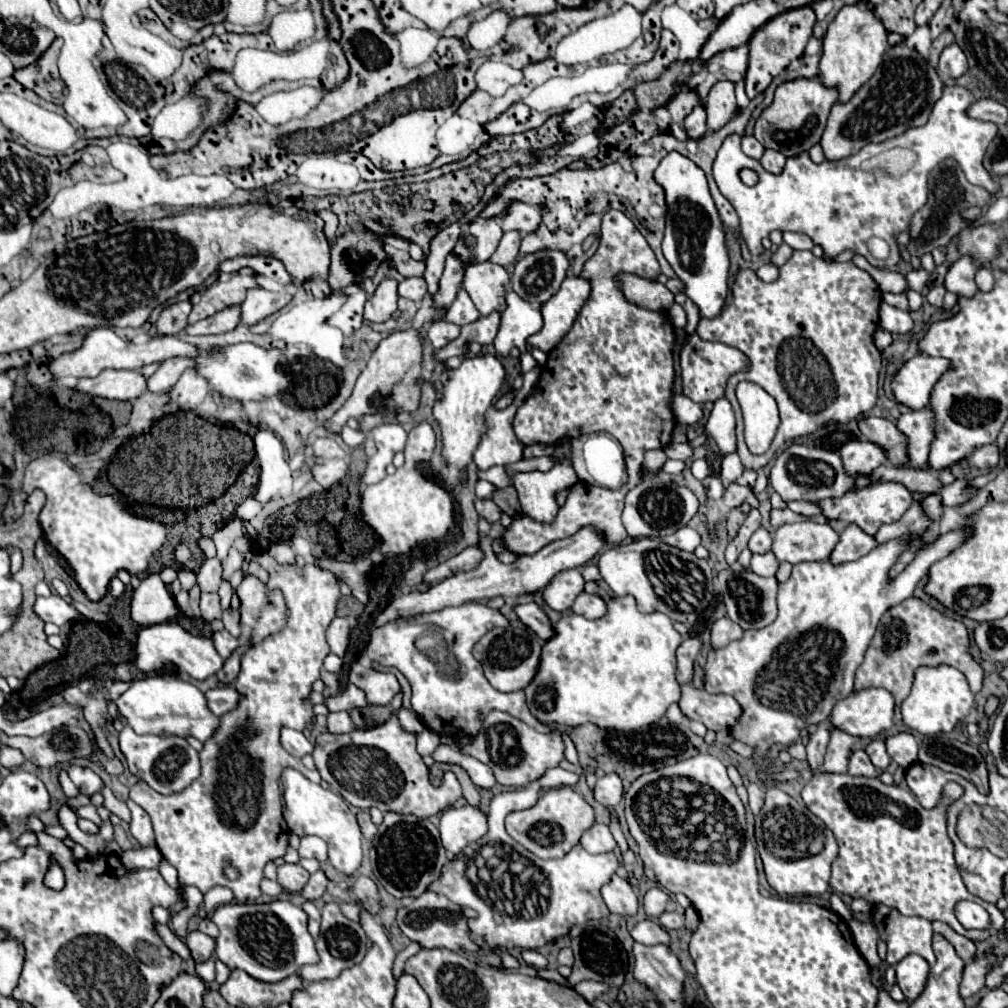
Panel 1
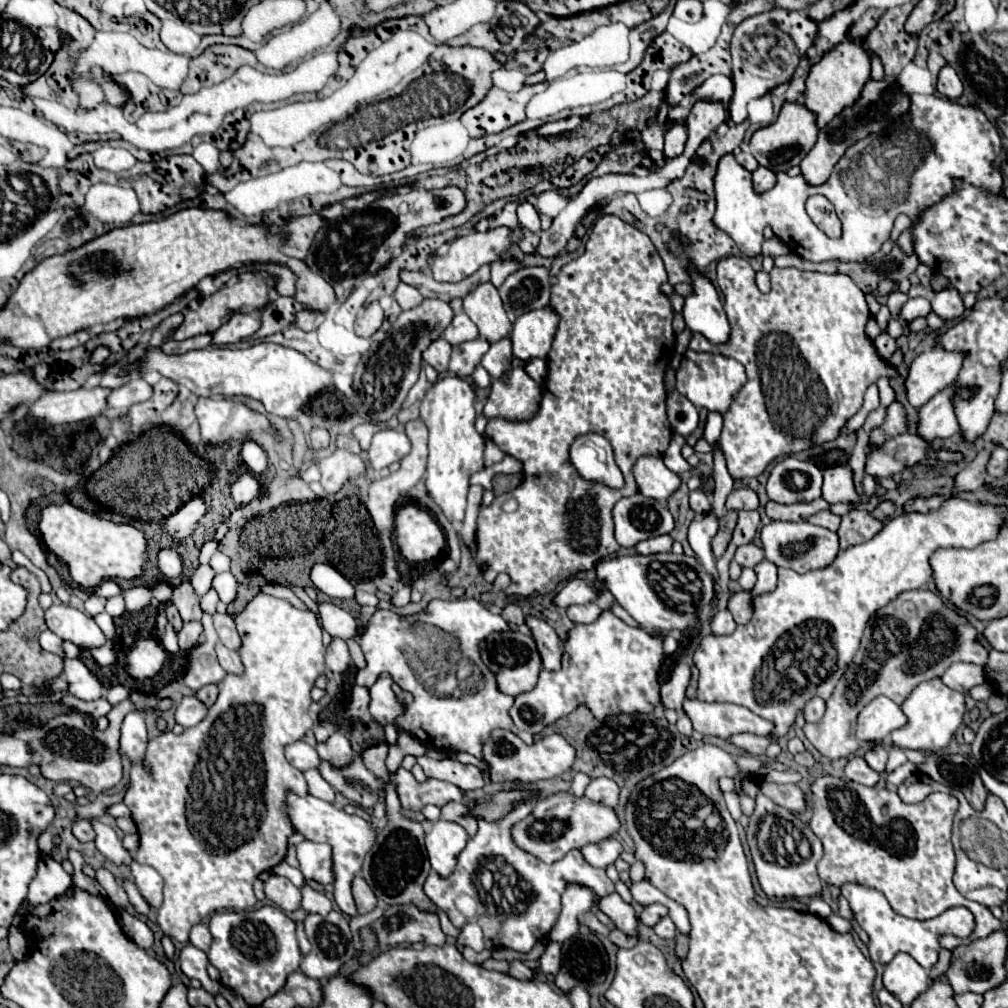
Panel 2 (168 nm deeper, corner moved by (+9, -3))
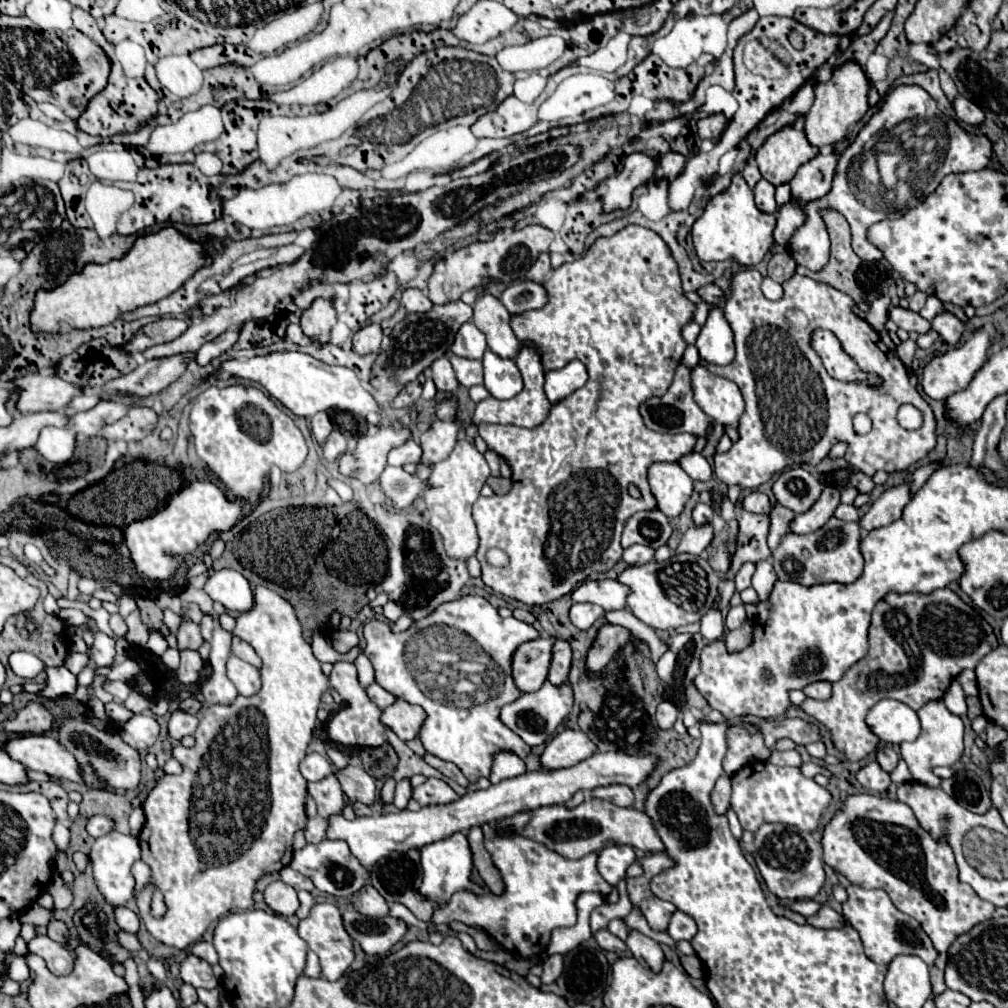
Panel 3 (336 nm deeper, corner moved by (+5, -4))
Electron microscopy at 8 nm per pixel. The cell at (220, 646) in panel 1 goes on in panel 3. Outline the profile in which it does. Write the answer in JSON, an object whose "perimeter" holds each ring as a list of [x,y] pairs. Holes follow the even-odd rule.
{"perimeter":[[[230,654],[230,658],[228,658],[228,678],[238,688],[238,692],[244,696],[252,696],[252,694],[256,694],[256,690],[260,690],[258,668],[240,660],[234,654]]]}

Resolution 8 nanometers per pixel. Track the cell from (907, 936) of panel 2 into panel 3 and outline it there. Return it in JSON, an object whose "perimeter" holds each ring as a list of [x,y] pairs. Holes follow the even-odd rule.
{"perimeter":[[[848,886],[848,900],[842,904],[844,918],[848,924],[860,934],[860,940],[864,944],[864,952],[870,960],[876,964],[890,964],[894,956],[898,954],[916,954],[920,956],[928,966],[932,966],[938,958],[938,952],[932,944],[932,940],[924,934],[920,924],[910,918],[908,914],[900,912],[888,894],[884,890],[866,890],[860,886]]]}

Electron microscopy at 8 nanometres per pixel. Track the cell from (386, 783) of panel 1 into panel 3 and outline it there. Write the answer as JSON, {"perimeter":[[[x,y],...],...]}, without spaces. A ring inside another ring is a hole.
{"perimeter":[[[428,778],[426,784],[420,784],[412,790],[412,798],[422,806],[436,806],[448,804],[458,798],[458,794],[440,778]]]}

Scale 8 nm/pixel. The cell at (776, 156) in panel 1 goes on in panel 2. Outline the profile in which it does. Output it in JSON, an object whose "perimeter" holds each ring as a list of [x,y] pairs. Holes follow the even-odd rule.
{"perimeter":[[[758,167],[752,173],[752,185],[754,185],[756,193],[764,193],[776,185],[776,175],[766,167]]]}

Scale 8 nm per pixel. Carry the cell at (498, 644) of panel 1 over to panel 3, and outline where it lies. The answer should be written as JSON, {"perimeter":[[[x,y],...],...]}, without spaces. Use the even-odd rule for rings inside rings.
{"perimeter":[[[536,638],[520,644],[512,656],[512,678],[520,692],[536,692],[548,676],[552,638]]]}

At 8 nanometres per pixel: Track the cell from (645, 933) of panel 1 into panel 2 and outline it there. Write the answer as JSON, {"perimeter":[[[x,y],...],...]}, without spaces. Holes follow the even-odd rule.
{"perimeter":[[[612,929],[612,931],[608,933],[608,939],[610,939],[614,945],[618,945],[618,947],[628,947],[628,949],[638,943],[636,937],[626,937],[626,935],[620,933],[618,929]]]}

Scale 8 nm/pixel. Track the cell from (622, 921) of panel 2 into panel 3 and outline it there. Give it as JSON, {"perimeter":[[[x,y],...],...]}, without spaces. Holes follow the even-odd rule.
{"perimeter":[[[628,930],[628,940],[626,940],[628,950],[632,952],[632,956],[646,968],[650,968],[652,972],[658,972],[662,962],[664,962],[664,952],[660,948],[658,942],[654,942],[652,938],[644,936],[638,930]]]}

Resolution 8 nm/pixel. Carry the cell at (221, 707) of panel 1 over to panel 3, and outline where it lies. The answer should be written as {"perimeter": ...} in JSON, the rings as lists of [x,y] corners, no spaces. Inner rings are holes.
{"perimeter":[[[176,708],[172,714],[170,714],[170,724],[168,724],[168,734],[176,740],[180,740],[182,736],[188,736],[188,734],[194,734],[198,726],[198,716],[194,714],[188,714],[180,708]]]}

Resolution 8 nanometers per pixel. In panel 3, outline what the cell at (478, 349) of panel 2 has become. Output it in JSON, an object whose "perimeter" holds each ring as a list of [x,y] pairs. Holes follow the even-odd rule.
{"perimeter":[[[448,352],[448,358],[450,358],[452,368],[456,372],[456,378],[462,386],[470,388],[474,384],[482,384],[482,360],[462,358],[462,356],[456,356],[452,352]]]}

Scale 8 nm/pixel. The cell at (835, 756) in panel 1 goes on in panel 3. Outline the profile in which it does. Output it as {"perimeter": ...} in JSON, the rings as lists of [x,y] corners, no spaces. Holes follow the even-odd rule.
{"perimeter":[[[940,588],[934,590],[930,594],[888,594],[886,598],[882,598],[874,612],[872,612],[872,624],[870,624],[870,650],[868,654],[856,662],[842,678],[840,682],[832,684],[832,698],[826,702],[816,702],[816,700],[806,700],[802,704],[802,710],[816,718],[820,724],[824,724],[832,736],[834,748],[840,750],[846,760],[850,762],[858,762],[864,760],[870,752],[874,752],[878,748],[878,738],[872,734],[872,730],[866,726],[864,718],[866,712],[880,702],[882,698],[894,698],[904,702],[906,706],[910,706],[912,710],[918,710],[920,706],[924,706],[924,702],[942,698],[948,684],[966,668],[976,668],[978,662],[998,646],[994,630],[990,628],[990,624],[978,614],[978,610],[974,610],[972,606],[968,606],[964,600],[960,600],[952,590],[948,588]]]}

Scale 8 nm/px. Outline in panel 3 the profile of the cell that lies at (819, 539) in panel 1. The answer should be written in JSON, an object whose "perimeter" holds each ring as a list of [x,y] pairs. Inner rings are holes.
{"perimeter":[[[830,518],[820,530],[810,534],[786,532],[780,546],[772,552],[774,570],[780,580],[792,580],[806,586],[824,584],[824,582],[854,582],[862,574],[862,554],[860,554],[860,528],[856,522],[842,522]]]}

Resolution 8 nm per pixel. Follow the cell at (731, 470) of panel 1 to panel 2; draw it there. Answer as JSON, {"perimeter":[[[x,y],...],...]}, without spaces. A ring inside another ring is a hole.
{"perimeter":[[[708,513],[704,517],[696,517],[688,531],[690,547],[694,549],[696,557],[700,559],[704,569],[710,573],[714,583],[718,583],[718,573],[716,573],[716,563],[714,563],[714,555],[710,549],[710,541],[716,535],[716,531],[718,531],[718,521],[714,519],[712,513]]]}

